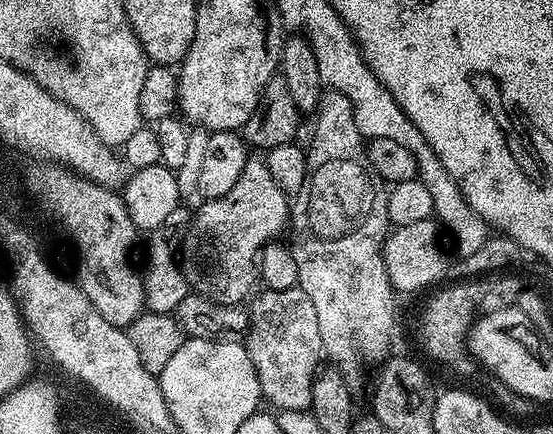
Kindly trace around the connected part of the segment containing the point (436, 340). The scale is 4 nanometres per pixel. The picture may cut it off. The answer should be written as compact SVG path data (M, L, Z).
M476 277L466 281L451 281L448 282L448 287L440 286L435 289L440 291L432 290L426 296L427 308L419 319L419 339L423 342L428 357L436 359L445 370L452 371L455 375L471 375L477 371L477 364L467 350L467 336L472 323L480 314L479 306L491 295L489 280L487 277Z

